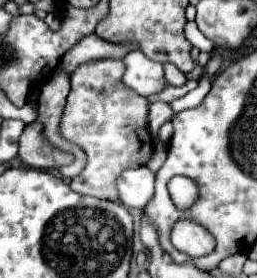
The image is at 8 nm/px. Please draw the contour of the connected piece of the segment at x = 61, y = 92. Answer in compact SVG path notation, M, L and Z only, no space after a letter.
M58 69L50 81L42 87L40 91L40 97L38 97L38 121L44 123L44 135L48 137L48 141L62 149L62 151L68 151L72 153L76 159L72 165L66 165L66 167L60 167L60 173L68 179L72 179L74 175L78 175L84 165L86 165L86 153L70 143L68 139L64 139L60 135L60 117L62 117L62 111L66 107L66 97L70 93L70 75L62 69Z

